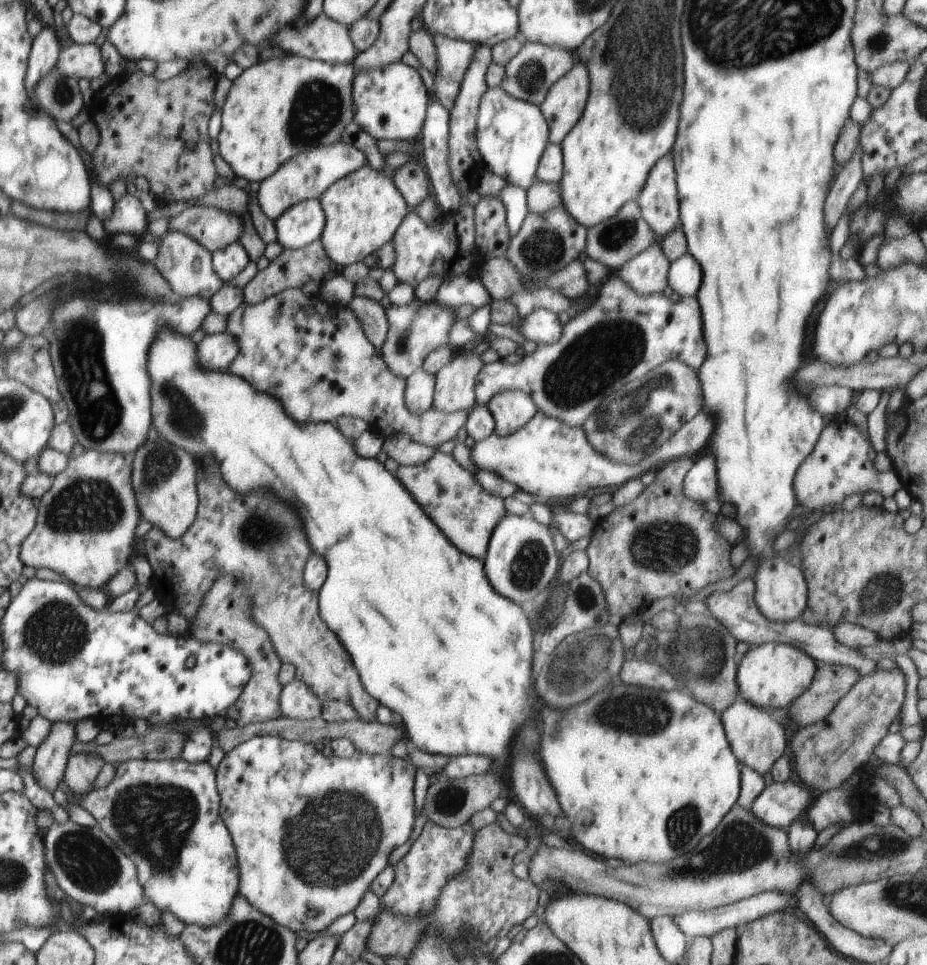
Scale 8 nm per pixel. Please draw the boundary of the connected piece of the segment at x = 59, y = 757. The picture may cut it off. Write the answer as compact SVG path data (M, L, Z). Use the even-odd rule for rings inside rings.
M68 721L53 722L43 743L37 747L33 775L37 783L49 792L56 790L63 780L70 750L77 742L75 725Z

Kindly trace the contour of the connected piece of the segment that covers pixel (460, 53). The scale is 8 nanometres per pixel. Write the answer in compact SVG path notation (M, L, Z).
M434 35L433 41L437 48L437 71L434 75L433 95L443 107L450 110L478 44L442 35Z

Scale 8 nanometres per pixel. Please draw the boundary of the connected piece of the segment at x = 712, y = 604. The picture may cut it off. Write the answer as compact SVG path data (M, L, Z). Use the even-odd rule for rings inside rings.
M752 578L740 580L727 592L713 592L704 600L716 620L723 624L738 642L748 642L751 647L764 643L782 643L798 647L818 663L848 665L855 668L863 677L876 670L876 662L866 658L859 650L844 646L834 638L832 630L820 625L805 623L801 617L794 620L776 622L766 618L754 600L755 584Z

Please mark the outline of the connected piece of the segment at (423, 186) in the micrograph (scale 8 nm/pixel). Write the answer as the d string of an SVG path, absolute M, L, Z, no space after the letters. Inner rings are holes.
M418 157L396 170L392 180L413 213L418 205L431 196L427 171Z

